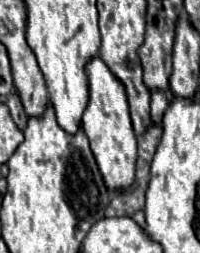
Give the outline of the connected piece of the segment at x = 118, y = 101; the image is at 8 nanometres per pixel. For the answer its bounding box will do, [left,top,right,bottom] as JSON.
[83,58,137,192]

